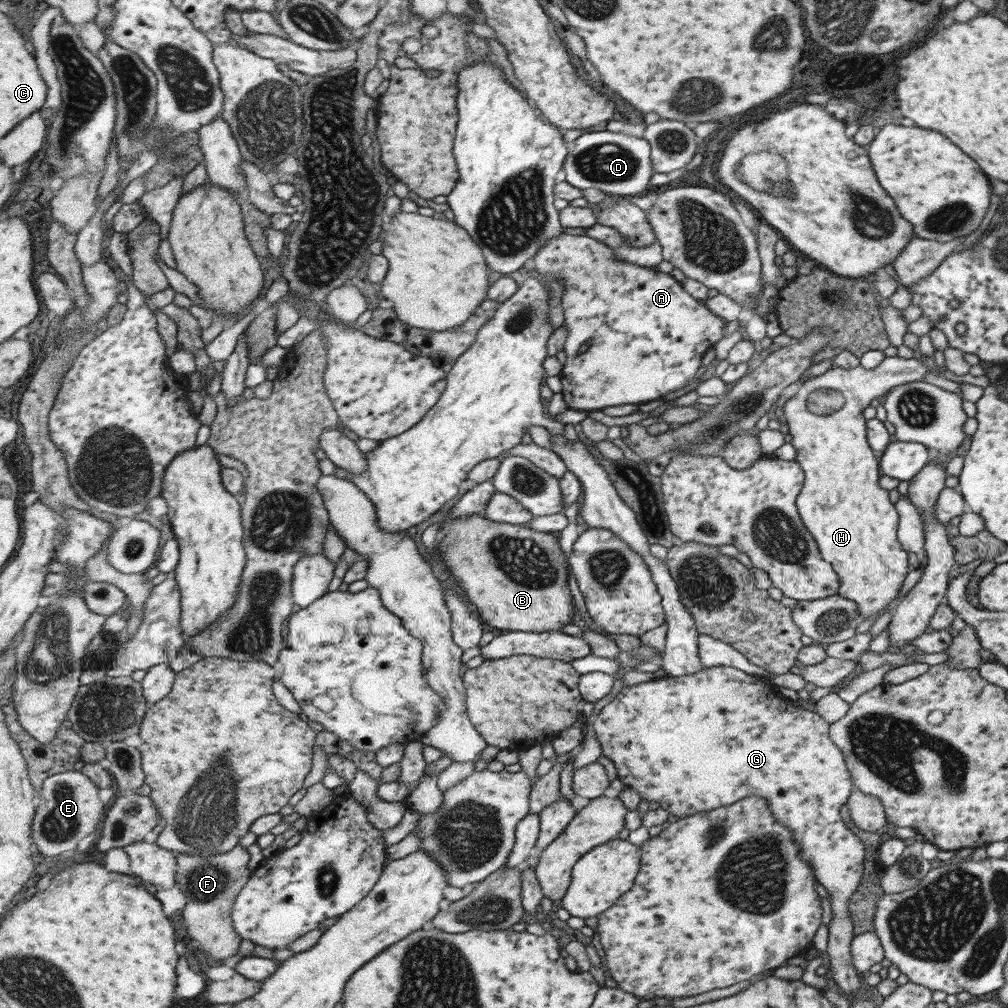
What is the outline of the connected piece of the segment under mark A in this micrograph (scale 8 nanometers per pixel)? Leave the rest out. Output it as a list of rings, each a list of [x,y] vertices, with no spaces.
[[[587,234],[556,236],[534,260],[535,272],[556,274],[565,281],[561,301],[563,324],[568,328],[563,348],[567,359],[560,378],[567,408],[588,412],[662,399],[693,382],[693,376],[704,365],[706,352],[723,336],[725,320],[715,316],[703,301],[695,300],[681,281],[656,268],[618,259],[614,247]]]

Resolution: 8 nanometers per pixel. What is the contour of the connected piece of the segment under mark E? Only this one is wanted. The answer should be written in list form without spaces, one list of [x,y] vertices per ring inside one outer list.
[[[63,771],[45,780],[37,797],[33,837],[36,848],[45,856],[73,858],[82,840],[99,830],[106,816],[107,804],[99,798],[98,784],[82,771]]]

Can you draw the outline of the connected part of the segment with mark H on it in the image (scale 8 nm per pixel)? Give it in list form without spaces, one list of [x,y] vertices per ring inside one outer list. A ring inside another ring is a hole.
[[[891,356],[873,369],[863,369],[860,365],[853,369],[827,369],[821,375],[810,377],[797,389],[796,393],[783,404],[783,418],[787,432],[791,435],[791,444],[796,450],[794,461],[801,467],[804,475],[803,486],[796,498],[796,510],[805,530],[815,541],[821,559],[828,562],[838,576],[839,586],[836,594],[851,600],[857,606],[859,620],[878,617],[887,606],[896,600],[901,582],[909,571],[907,554],[901,550],[896,540],[897,514],[894,505],[888,500],[887,490],[878,486],[880,470],[878,459],[866,441],[866,420],[862,417],[864,408],[873,398],[887,394],[896,386],[917,382],[927,372],[932,372],[925,364],[915,358],[903,359]],[[817,388],[831,388],[843,396],[843,405],[831,414],[813,414],[805,407],[807,396]]]

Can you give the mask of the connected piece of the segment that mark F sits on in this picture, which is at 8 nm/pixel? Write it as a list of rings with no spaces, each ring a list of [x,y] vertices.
[[[238,844],[233,850],[214,855],[176,853],[177,886],[186,896],[182,916],[187,921],[191,943],[198,944],[213,963],[231,958],[241,952],[242,936],[234,925],[234,904],[239,893],[251,880],[253,870],[249,870],[249,852]]]

